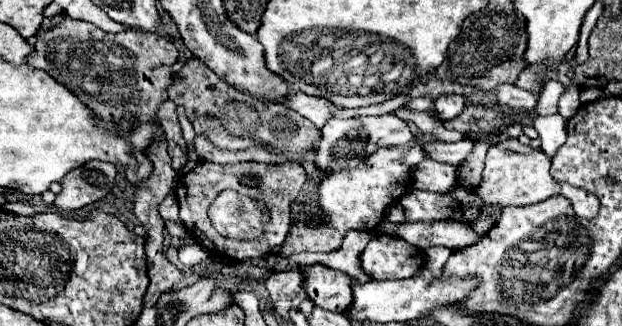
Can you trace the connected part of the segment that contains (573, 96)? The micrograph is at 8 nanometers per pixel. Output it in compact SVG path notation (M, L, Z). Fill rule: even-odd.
M562 63L562 67L558 67L558 71L556 71L558 81L566 88L558 102L558 113L566 120L573 117L582 105L579 100L579 88L570 82L567 75L564 75L568 71L568 67L570 67L570 63Z

